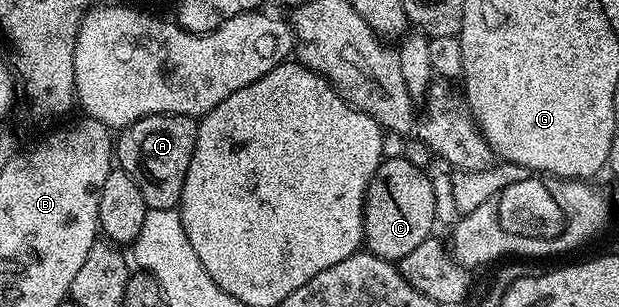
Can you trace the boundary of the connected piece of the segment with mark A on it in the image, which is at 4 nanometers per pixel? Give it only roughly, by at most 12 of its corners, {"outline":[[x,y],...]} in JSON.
{"outline":[[147,115],[119,132],[119,170],[150,211],[179,208],[198,123]]}

